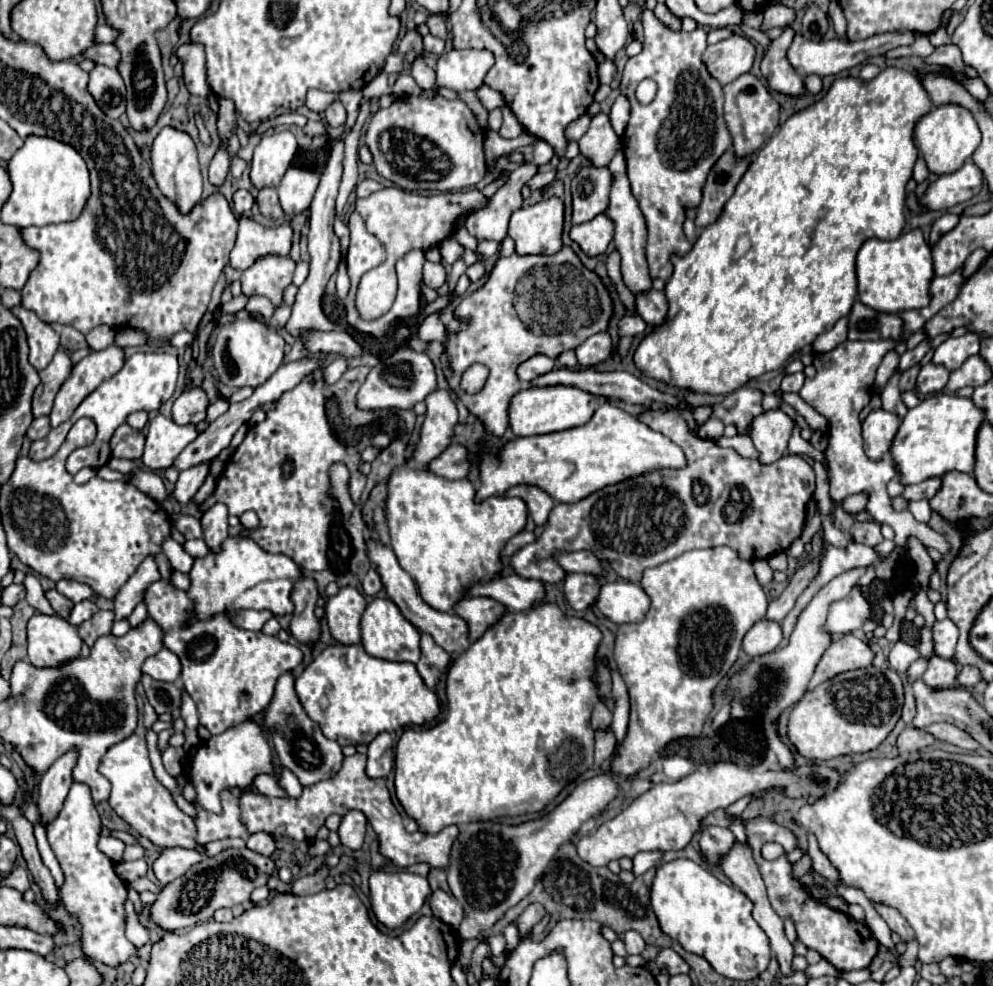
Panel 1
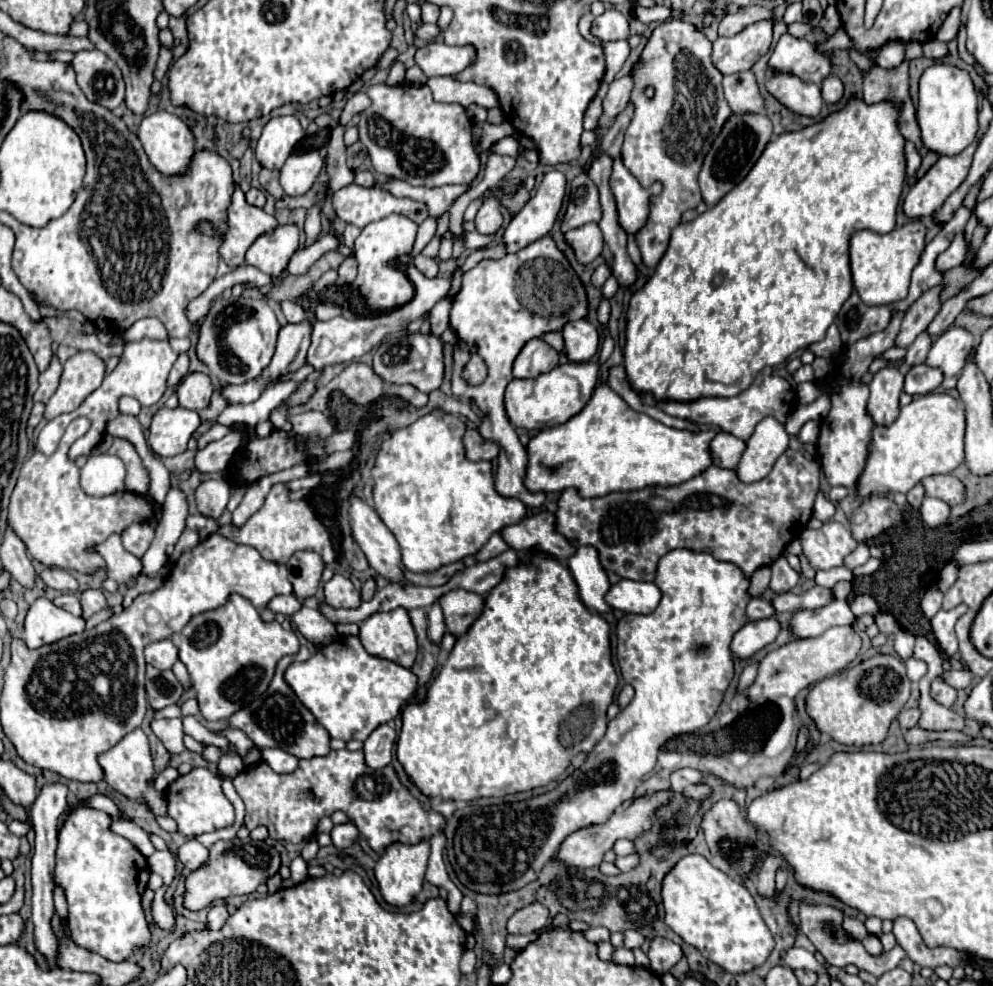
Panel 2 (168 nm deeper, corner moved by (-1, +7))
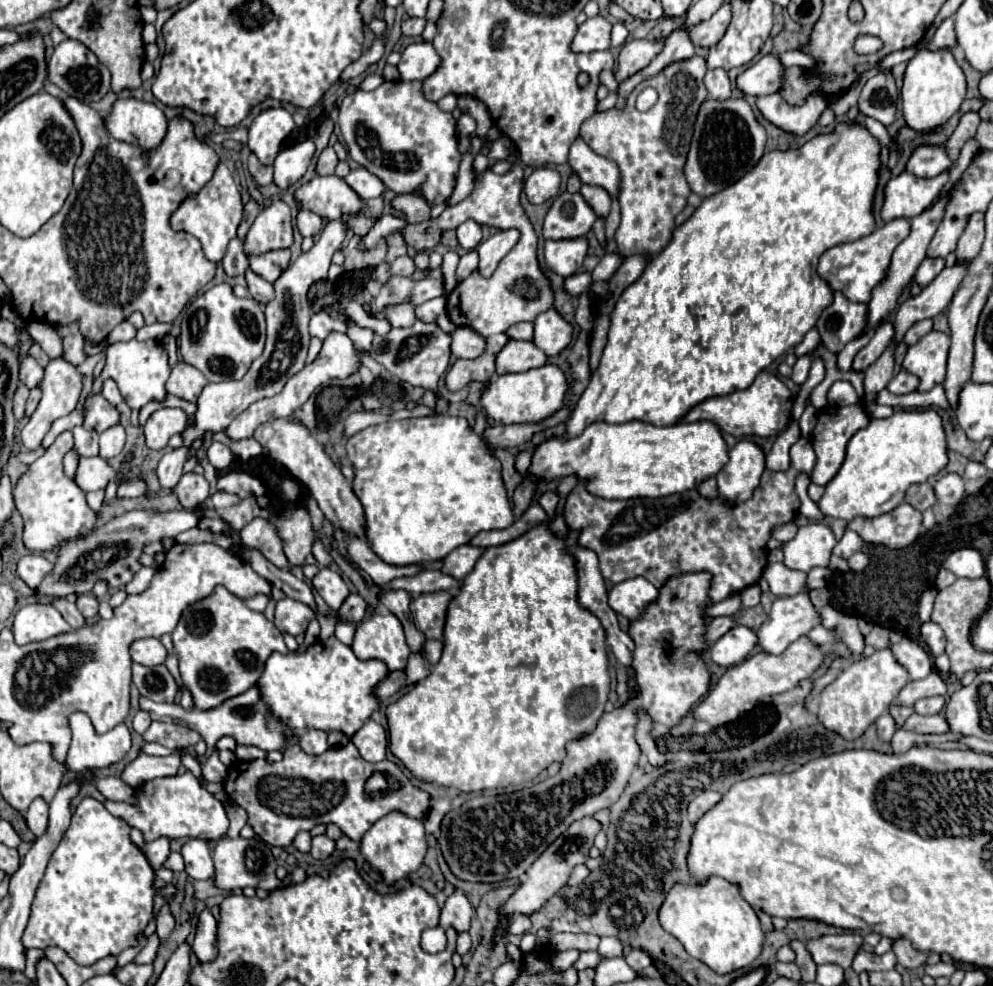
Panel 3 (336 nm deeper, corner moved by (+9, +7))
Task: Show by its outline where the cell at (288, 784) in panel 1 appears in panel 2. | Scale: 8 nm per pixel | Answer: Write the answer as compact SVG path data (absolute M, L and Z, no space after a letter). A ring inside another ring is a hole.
M264 749L262 759L274 769L274 773L294 773L298 767L298 759L282 749Z

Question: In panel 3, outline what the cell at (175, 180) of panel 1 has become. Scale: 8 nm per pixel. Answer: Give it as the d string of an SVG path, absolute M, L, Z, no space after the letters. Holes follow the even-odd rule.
M118 97L112 103L106 129L114 139L140 147L158 147L166 135L168 119L154 103L134 97Z

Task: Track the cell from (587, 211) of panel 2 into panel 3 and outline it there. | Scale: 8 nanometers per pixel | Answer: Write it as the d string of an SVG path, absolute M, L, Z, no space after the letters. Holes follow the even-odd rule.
M564 191L558 195L544 219L544 239L578 239L584 237L596 221L594 209L580 193Z

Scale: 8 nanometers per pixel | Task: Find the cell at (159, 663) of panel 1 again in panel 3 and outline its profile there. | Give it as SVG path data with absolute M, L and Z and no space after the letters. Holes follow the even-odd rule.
M148 637L148 639L138 639L130 645L130 655L132 661L146 665L146 667L154 667L154 665L162 665L166 659L166 649L160 643L160 639L156 637Z

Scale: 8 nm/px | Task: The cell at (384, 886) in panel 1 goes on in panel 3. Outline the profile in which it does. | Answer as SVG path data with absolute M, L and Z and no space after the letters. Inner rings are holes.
M392 811L388 815L384 815L382 819L378 819L364 833L364 837L360 841L360 853L372 867L376 867L384 875L386 883L398 881L398 879L406 877L408 873L416 871L424 861L426 851L428 851L428 841L426 841L424 825L418 819L412 819L400 811Z

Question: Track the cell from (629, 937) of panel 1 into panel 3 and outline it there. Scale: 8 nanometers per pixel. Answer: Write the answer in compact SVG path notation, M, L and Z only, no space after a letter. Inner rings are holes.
M604 937L604 939L600 941L598 953L600 953L604 959L622 957L622 943L620 943L616 937Z

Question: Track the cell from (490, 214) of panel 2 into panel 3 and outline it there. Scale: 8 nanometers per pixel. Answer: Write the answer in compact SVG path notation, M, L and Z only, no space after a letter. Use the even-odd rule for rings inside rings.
M468 219L456 229L456 237L458 237L458 245L464 251L472 251L474 247L478 247L478 243L482 239L482 227L476 221Z

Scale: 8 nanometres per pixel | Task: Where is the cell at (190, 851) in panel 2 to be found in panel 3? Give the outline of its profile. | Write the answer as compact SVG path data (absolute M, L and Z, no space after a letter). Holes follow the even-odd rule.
M188 839L188 843L182 847L182 857L186 863L186 873L192 879L214 877L212 851L204 839Z

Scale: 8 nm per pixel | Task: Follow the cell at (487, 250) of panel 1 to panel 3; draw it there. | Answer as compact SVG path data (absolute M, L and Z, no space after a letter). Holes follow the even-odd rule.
M384 215L382 219L378 219L374 223L374 227L368 231L368 235L362 237L362 247L372 247L378 241L384 241L386 235L402 231L406 227L406 221L402 217L394 217L394 215Z

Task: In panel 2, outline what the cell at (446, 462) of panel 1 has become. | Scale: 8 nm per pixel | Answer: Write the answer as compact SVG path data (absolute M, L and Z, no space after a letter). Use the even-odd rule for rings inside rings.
M468 429L464 433L464 449L466 449L466 459L470 461L482 461L482 459L490 461L496 459L498 455L498 445L482 439L476 429Z

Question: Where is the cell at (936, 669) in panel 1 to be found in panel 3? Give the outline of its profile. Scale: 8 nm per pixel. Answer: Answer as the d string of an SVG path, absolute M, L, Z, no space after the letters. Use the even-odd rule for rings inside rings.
M926 697L916 701L914 711L918 715L936 715L942 711L942 707L944 707L944 697Z

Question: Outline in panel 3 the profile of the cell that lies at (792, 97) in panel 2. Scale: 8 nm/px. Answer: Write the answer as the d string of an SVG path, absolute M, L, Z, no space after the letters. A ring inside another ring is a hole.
M772 93L766 97L758 97L756 107L778 129L792 135L806 135L826 109L826 99L822 95L810 95L804 105L792 107L788 105L780 93Z

